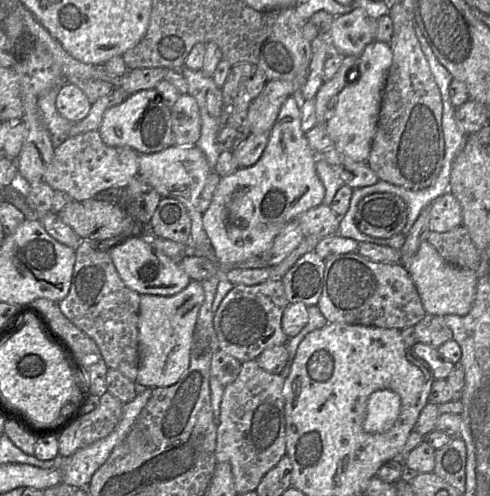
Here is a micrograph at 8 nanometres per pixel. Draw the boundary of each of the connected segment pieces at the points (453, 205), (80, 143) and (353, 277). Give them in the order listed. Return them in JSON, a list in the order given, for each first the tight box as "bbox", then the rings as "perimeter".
[{"bbox":[429,192,462,232],"perimeter":[[[446,192],[430,204],[429,228],[432,232],[448,232],[462,225],[462,209],[459,201]]]},{"bbox":[42,130,138,201],"perimeter":[[[98,130],[88,131],[69,137],[62,144],[54,148],[54,157],[42,181],[54,190],[67,193],[74,201],[92,199],[98,192],[108,188],[125,188],[129,182],[138,176],[138,153],[129,147],[112,147],[106,145]]]},{"bbox":[317,252,426,330],"perimeter":[[[358,252],[333,255],[325,259],[323,288],[317,306],[329,323],[345,323],[397,330],[414,327],[426,315],[414,282],[404,265],[401,263],[375,262]]]}]

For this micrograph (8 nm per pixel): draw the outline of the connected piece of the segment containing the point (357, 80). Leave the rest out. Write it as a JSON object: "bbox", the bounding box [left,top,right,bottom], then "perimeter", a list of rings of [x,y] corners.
{"bbox":[325,43,393,162],"perimeter":[[[369,43],[358,57],[357,75],[339,92],[334,112],[325,125],[335,149],[357,162],[368,161],[392,60],[393,52],[389,43]]]}

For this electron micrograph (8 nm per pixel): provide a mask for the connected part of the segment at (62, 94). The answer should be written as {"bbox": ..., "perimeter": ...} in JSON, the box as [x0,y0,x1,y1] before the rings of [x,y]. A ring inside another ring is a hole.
{"bbox":[56,83,91,122],"perimeter":[[[73,83],[63,84],[56,97],[58,112],[72,122],[84,119],[90,111],[91,105],[86,94]]]}

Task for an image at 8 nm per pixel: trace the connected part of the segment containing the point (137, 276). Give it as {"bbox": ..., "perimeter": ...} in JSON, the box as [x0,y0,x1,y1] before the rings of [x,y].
{"bbox":[108,232,192,295],"perimeter":[[[135,232],[120,239],[108,252],[121,280],[128,288],[139,295],[174,295],[186,288],[192,281],[180,267],[179,262],[175,262],[156,250],[150,241],[139,233]]]}

